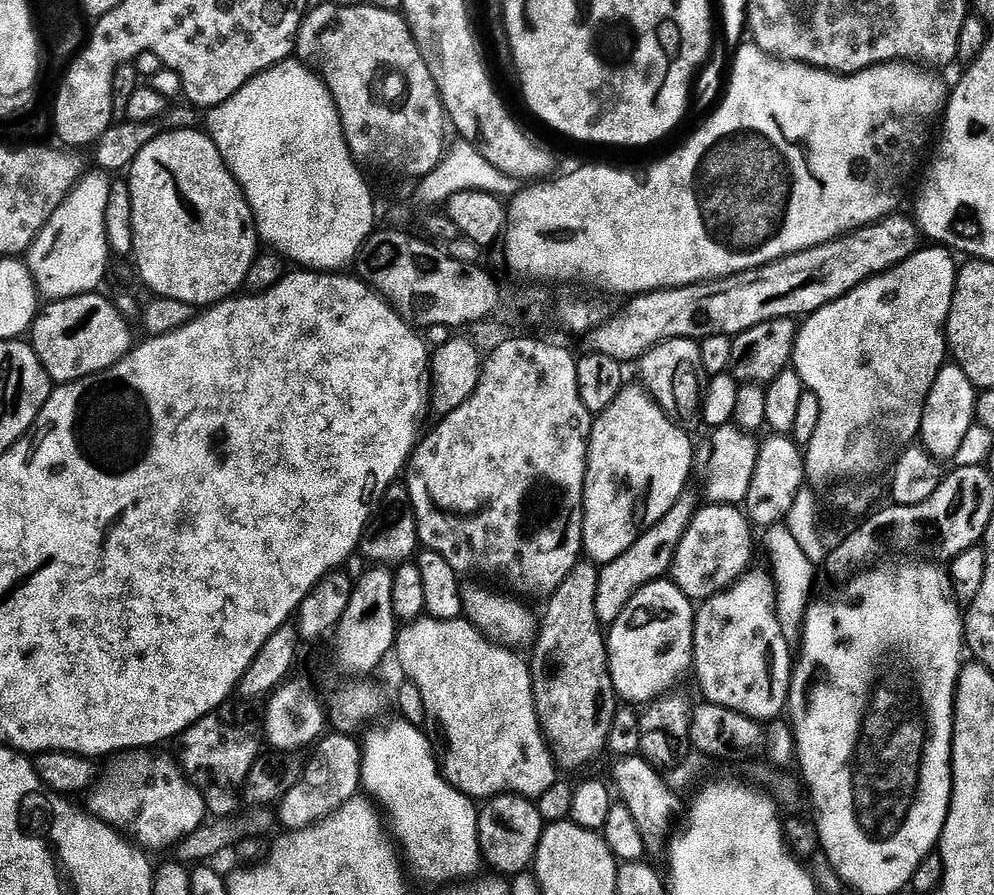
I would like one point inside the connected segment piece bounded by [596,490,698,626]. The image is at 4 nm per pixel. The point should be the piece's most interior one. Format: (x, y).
(651, 558)

